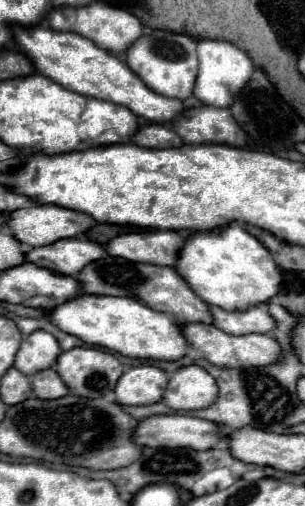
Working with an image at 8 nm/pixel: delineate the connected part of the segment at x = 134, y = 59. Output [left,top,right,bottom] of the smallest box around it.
[126,29,198,101]

